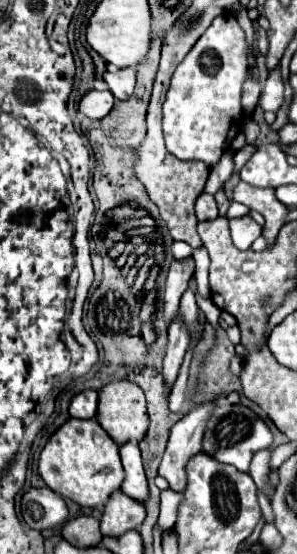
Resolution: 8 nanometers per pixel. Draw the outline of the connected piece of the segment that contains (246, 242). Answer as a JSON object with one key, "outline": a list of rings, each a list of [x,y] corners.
{"outline":[[[249,215],[239,217],[239,219],[231,219],[229,225],[231,225],[233,243],[235,243],[241,251],[249,249],[251,243],[261,235],[261,225],[257,225]]]}

